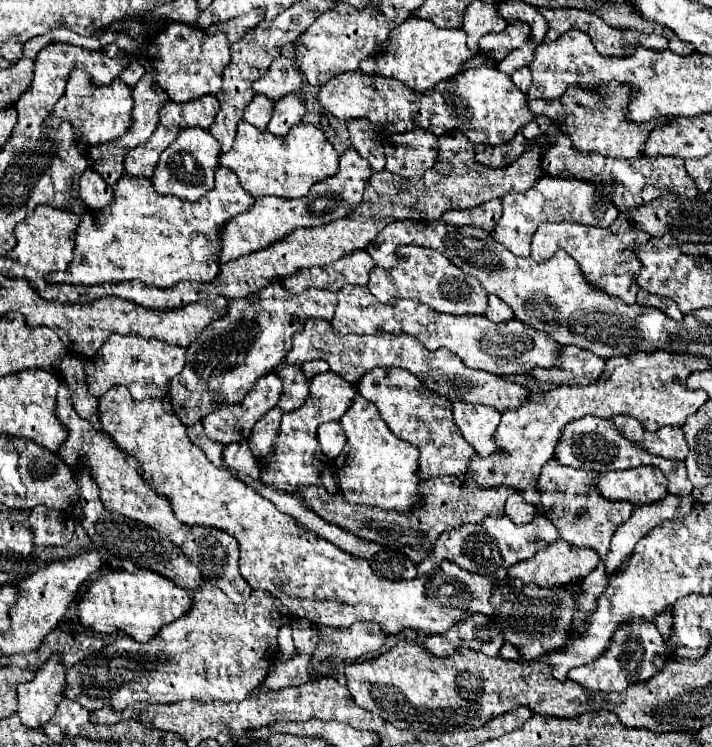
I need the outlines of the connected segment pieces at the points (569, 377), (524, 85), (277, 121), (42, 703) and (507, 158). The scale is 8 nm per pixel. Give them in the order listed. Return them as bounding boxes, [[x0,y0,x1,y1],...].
[[534,345,602,385],[512,67,532,93],[268,93,306,137],[16,661,66,729],[476,135,530,167]]

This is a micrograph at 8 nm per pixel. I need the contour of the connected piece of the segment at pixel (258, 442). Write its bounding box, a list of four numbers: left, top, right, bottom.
[248,407,282,457]

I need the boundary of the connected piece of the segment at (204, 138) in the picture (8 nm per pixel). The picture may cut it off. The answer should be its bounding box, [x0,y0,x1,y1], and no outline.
[150,129,218,201]

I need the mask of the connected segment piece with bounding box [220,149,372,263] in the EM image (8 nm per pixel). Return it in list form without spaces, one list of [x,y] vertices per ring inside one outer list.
[[[346,149],[344,155],[340,157],[340,171],[334,177],[314,185],[314,189],[310,189],[306,197],[302,199],[276,199],[276,197],[256,199],[250,211],[234,217],[232,221],[226,223],[226,229],[222,229],[222,253],[220,253],[222,263],[234,261],[242,255],[250,255],[268,245],[274,245],[282,241],[284,237],[288,237],[298,227],[310,229],[310,227],[326,225],[330,221],[346,217],[348,213],[354,211],[356,205],[362,203],[364,189],[366,189],[370,175],[372,175],[372,169],[368,161],[362,159],[356,149]]]

